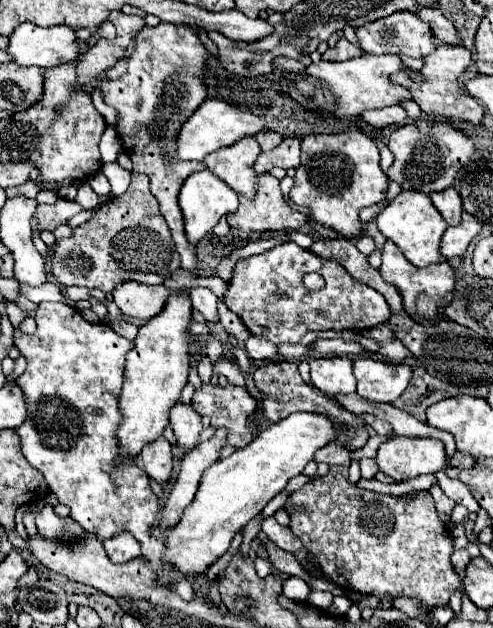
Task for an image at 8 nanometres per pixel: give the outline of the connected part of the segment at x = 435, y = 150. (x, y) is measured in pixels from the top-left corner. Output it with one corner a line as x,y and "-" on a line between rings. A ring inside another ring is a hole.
416,121
406,127
398,127
388,141
388,149
394,155
392,167
386,171
390,181
396,181
402,189
414,189
420,193
436,193
452,187
456,173
464,167
466,161
474,159
474,141
462,131
450,127
444,121

